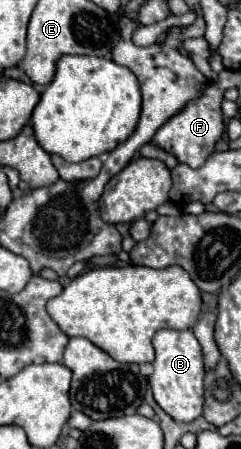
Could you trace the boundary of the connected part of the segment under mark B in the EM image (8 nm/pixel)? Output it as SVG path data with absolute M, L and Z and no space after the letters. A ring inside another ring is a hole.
M162 329L154 335L152 347L156 351L154 373L150 375L150 387L156 403L178 423L190 423L202 415L204 403L204 359L198 339L190 329L172 331Z

